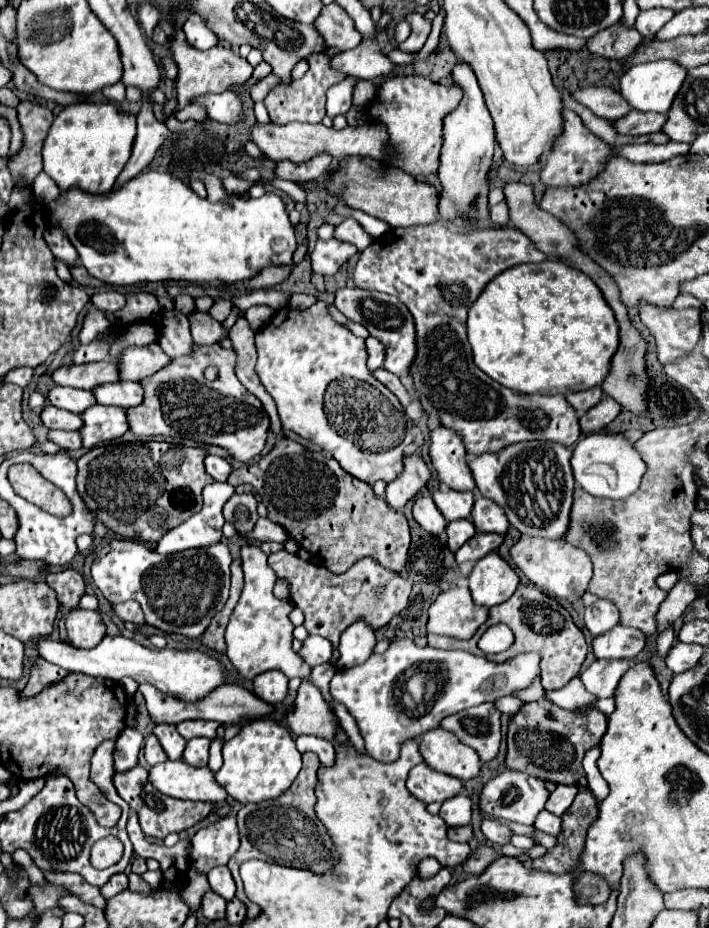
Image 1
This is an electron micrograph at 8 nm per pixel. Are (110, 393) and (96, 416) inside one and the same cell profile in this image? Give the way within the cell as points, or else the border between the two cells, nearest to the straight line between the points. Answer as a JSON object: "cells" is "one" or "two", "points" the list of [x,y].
{"cells":"two","points":[[97,404],[121,407],[122,409],[126,410]]}

